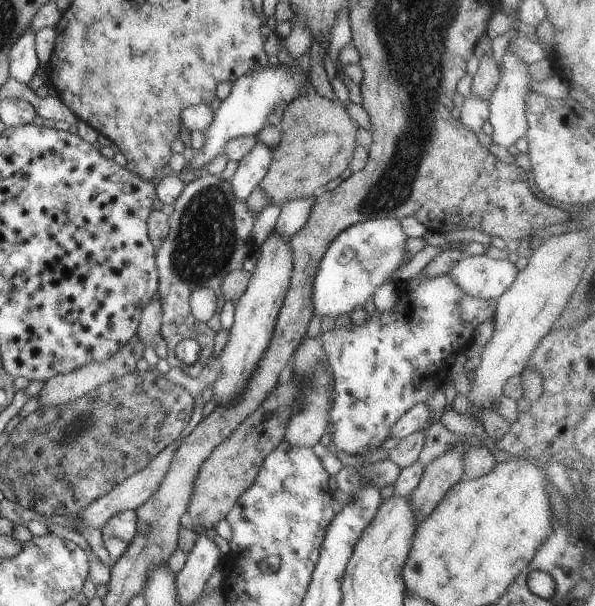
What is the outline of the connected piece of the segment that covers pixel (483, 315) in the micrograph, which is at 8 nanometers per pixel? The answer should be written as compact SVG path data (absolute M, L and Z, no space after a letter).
M416 274L408 279L404 287L396 287L395 306L390 313L380 313L374 309L369 318L373 324L355 325L350 322L345 326L325 328L319 336L321 346L331 363L332 406L325 429L331 437L332 445L338 451L351 455L362 455L376 449L389 437L392 424L412 407L412 404L424 402L436 390L436 379L444 377L447 357L462 353L472 341L476 326L484 320L492 320L495 314L496 300L483 300L465 294L450 274L435 274L422 277Z

